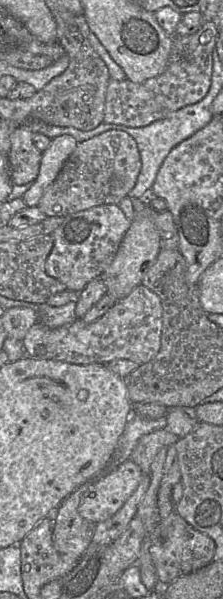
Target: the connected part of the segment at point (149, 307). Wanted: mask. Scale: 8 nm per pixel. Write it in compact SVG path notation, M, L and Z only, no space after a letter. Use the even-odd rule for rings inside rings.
M138 285L128 296L117 301L100 319L85 323L76 319L59 328L34 324L23 339L25 355L33 358L65 361L77 365L108 364L113 360L131 360L138 365L149 362L159 352L163 327L163 307L159 296Z

